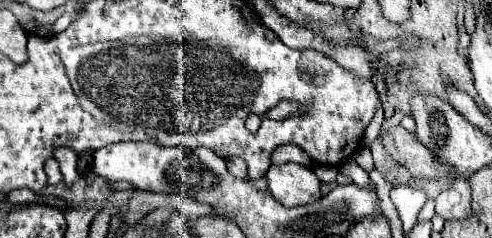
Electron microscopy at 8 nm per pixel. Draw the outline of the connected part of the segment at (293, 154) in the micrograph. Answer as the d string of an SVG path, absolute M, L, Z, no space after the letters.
M296 144L278 146L278 148L272 152L272 164L278 164L278 162L298 162L300 166L306 166L306 168L312 166L310 156L308 156L302 148L298 148Z

